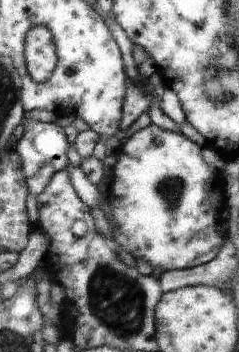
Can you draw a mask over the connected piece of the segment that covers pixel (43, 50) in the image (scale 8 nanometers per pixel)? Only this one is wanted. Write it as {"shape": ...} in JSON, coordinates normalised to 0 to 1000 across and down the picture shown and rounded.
{"shape":[[[184,71],[134,77],[109,94],[100,165],[117,207],[142,230],[188,233],[209,224],[218,205],[234,196],[243,165],[218,94]]]}

